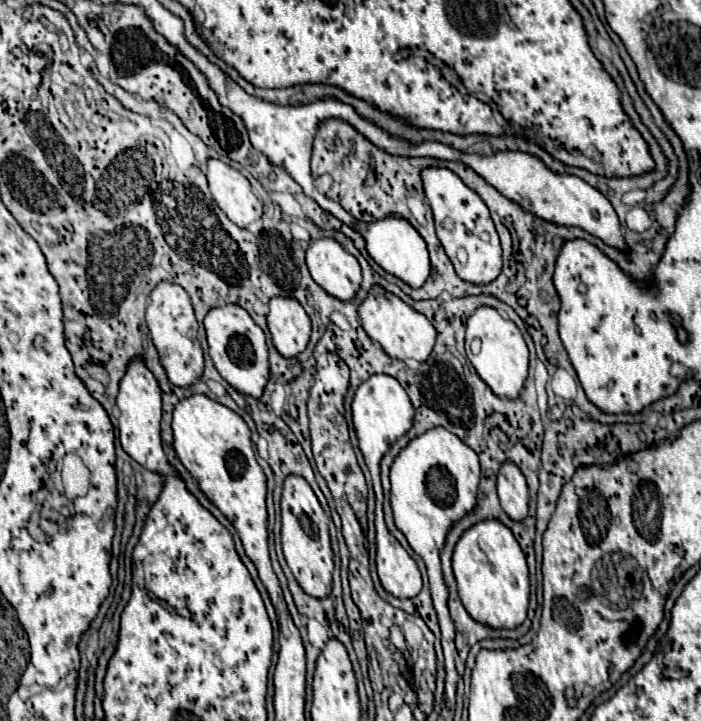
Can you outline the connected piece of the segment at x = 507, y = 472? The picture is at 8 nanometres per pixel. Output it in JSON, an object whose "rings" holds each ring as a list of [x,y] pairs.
{"rings":[[[502,463],[496,485],[500,505],[506,511],[506,515],[514,521],[524,519],[528,513],[528,485],[522,471],[518,471],[514,463]]]}

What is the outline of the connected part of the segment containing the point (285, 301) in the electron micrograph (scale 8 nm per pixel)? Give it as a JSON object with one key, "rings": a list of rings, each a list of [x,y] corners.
{"rings":[[[274,297],[268,303],[270,311],[266,315],[268,329],[274,347],[284,357],[294,357],[308,345],[310,339],[310,317],[298,299]]]}

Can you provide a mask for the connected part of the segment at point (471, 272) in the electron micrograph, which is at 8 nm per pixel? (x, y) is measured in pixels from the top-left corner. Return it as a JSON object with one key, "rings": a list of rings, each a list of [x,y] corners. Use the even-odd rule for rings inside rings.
{"rings":[[[424,167],[420,177],[434,213],[438,239],[454,263],[458,277],[478,285],[496,279],[502,269],[502,249],[496,227],[490,219],[490,211],[486,203],[482,203],[482,197],[466,187],[466,183],[462,183],[462,179],[446,167]]]}

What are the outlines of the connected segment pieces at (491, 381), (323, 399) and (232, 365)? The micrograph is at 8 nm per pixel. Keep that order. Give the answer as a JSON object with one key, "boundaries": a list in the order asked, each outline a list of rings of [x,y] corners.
{"boundaries":[[[[482,305],[470,315],[470,319],[466,323],[466,347],[474,337],[482,339],[480,353],[474,355],[470,349],[466,349],[466,351],[468,351],[470,363],[474,365],[474,369],[482,377],[482,381],[500,397],[510,397],[510,399],[518,397],[518,393],[524,387],[526,375],[528,375],[528,347],[524,343],[520,329],[516,327],[516,323],[512,319],[500,317],[500,313],[494,307]]],[[[328,353],[328,367],[322,367],[314,373],[314,385],[310,387],[310,399],[308,399],[308,417],[310,417],[310,433],[312,433],[312,451],[314,451],[314,459],[316,459],[316,467],[320,471],[320,475],[326,479],[334,503],[336,503],[336,511],[342,519],[342,535],[346,539],[348,547],[360,547],[362,551],[366,551],[364,547],[364,519],[366,519],[366,497],[368,497],[368,489],[366,489],[366,481],[362,475],[362,469],[356,461],[356,455],[352,451],[350,445],[350,437],[348,437],[348,425],[344,415],[336,409],[334,401],[344,401],[344,395],[348,391],[348,367],[346,363],[342,363],[342,359],[338,359],[336,353]]],[[[236,303],[210,309],[204,317],[204,327],[208,335],[210,359],[214,361],[218,373],[240,393],[258,399],[268,381],[268,347],[264,331],[254,323],[248,311]]]]}

